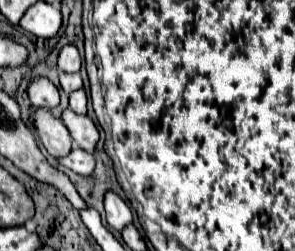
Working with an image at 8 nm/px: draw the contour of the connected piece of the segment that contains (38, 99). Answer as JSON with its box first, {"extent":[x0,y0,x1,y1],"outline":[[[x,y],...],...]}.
{"extent":[27,77,59,109],"outline":[[[33,77],[27,85],[29,101],[37,107],[53,109],[59,103],[59,91],[47,77]]]}

